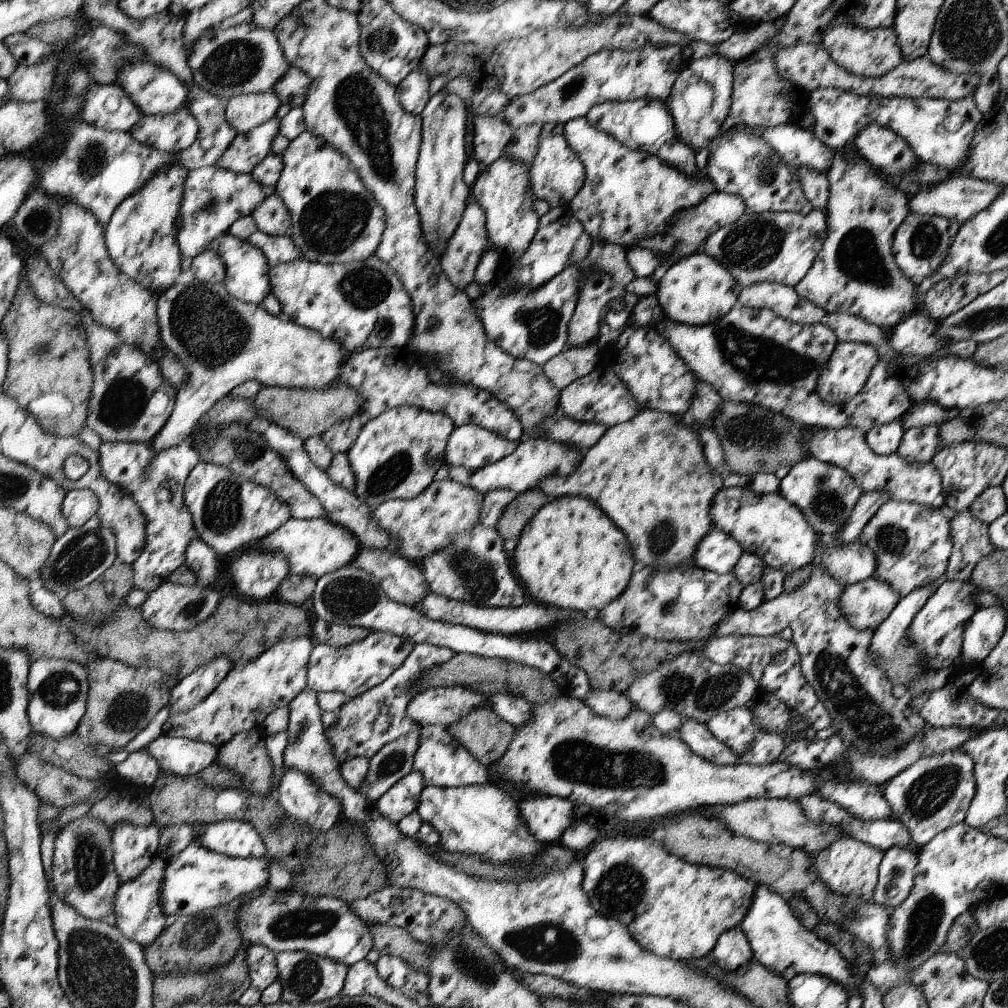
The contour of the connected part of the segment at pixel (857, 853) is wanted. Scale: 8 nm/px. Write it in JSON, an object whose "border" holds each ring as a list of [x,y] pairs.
{"border":[[[853,837],[838,838],[830,848],[822,850],[814,858],[816,870],[822,882],[834,893],[849,898],[872,900],[879,875],[879,866],[885,852]]]}

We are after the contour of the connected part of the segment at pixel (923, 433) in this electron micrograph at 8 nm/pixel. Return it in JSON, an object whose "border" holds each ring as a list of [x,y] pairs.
{"border":[[[946,422],[942,424],[934,424],[930,426],[922,426],[922,428],[908,428],[908,430],[903,430],[902,440],[896,454],[908,462],[920,462],[920,464],[926,464],[926,462],[931,462],[932,458],[940,452],[943,447],[940,441],[940,428],[944,426]]]}

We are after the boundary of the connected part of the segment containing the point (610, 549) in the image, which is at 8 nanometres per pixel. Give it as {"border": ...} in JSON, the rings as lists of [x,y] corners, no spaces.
{"border":[[[564,495],[540,508],[513,551],[512,569],[532,602],[587,615],[616,600],[638,567],[626,536],[592,500],[578,496]]]}

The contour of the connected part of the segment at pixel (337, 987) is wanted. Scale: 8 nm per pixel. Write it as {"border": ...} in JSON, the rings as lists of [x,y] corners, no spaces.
{"border":[[[306,951],[277,953],[278,982],[282,986],[281,1000],[292,1004],[316,1004],[334,998],[342,992],[349,967]]]}

